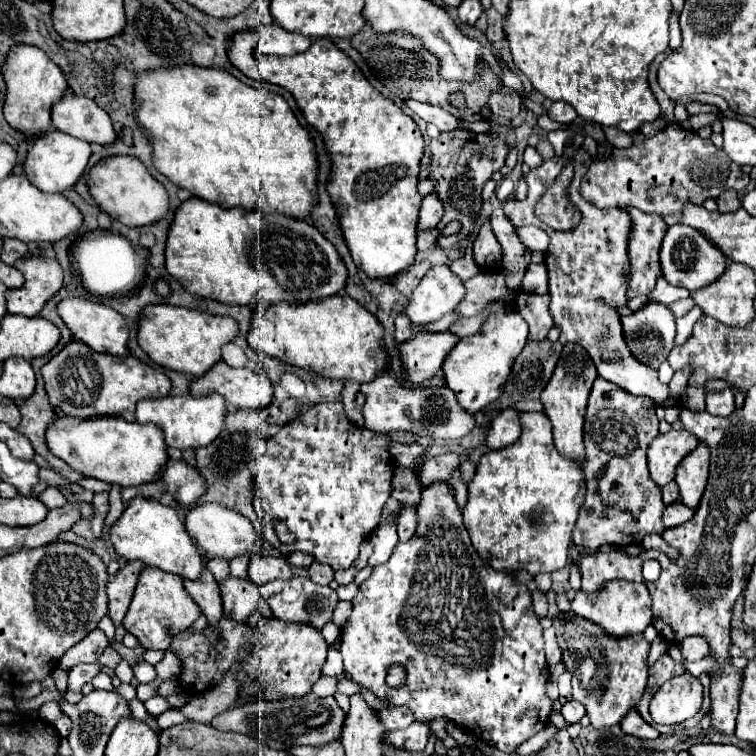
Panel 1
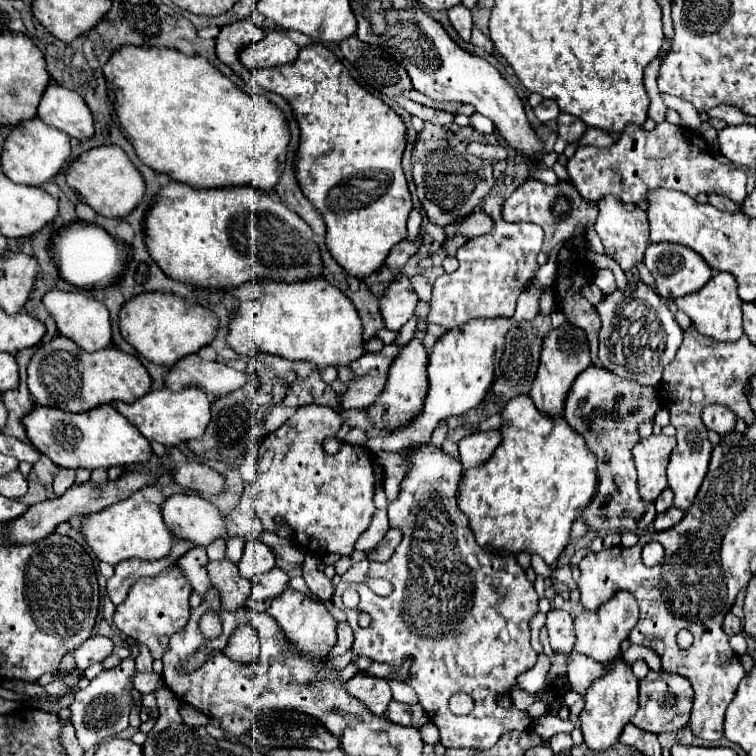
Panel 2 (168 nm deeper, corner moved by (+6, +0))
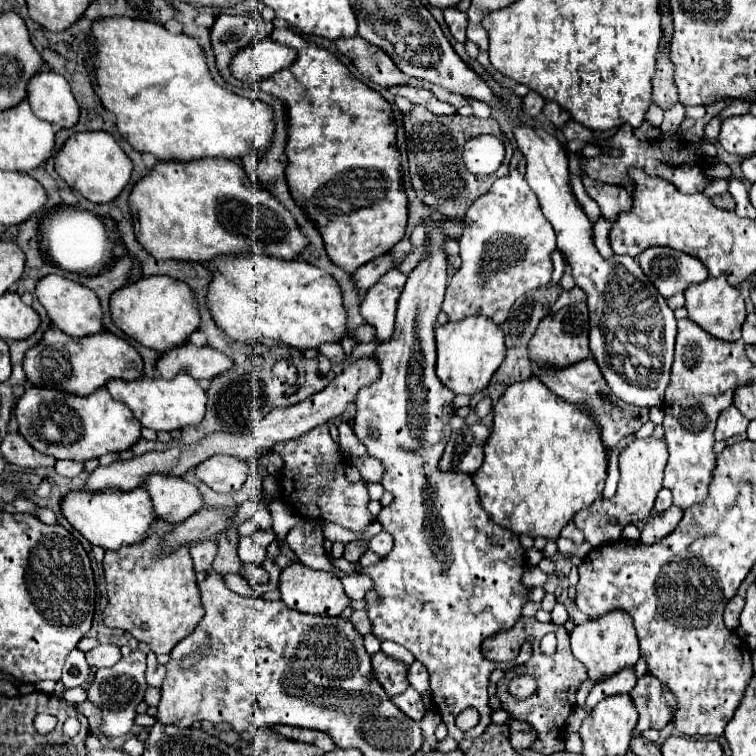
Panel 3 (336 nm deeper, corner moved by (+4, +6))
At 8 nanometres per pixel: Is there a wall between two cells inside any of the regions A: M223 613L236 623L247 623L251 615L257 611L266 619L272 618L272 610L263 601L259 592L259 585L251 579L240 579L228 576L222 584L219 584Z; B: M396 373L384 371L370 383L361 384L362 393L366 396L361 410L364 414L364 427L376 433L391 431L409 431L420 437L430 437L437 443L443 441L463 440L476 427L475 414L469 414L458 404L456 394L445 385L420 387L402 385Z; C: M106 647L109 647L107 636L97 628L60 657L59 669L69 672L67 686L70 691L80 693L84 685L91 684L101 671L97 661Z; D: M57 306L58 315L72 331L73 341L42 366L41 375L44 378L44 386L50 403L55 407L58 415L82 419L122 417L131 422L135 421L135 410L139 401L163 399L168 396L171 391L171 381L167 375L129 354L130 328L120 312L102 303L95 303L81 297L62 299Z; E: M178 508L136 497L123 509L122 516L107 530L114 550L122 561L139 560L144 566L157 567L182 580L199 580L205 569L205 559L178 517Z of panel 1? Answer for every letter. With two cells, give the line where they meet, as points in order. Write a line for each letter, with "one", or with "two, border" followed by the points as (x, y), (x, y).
A: one
B: one
C: two, border (96, 662), (76, 664), (69, 672)
D: two, border (73, 340), (80, 340), (98, 352), (107, 352), (120, 357), (128, 354)
E: one

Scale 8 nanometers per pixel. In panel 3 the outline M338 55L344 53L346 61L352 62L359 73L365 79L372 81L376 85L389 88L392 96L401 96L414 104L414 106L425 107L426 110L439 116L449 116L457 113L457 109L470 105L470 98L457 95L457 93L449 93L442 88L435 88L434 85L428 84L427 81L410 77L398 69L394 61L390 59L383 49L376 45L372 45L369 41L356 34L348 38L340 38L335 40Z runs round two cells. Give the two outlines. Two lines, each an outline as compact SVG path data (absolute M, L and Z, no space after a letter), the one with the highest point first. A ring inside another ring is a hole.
M356 34L348 38L340 38L335 40L335 46L337 48L338 55L342 56L340 53L344 53L347 58L346 61L352 62L359 73L361 73L365 79L372 81L376 85L380 85L385 88L392 88L395 86L407 86L412 88L425 88L426 90L432 92L439 101L450 103L460 109L464 105L470 105L470 98L457 95L457 93L449 93L442 88L435 88L434 85L428 84L427 81L410 77L398 69L397 65L394 64L394 61L390 59L388 54L384 52L383 49L376 45L372 45L369 41L365 41L364 38Z
M395 86L389 88L392 96L401 96L414 104L425 107L426 110L439 116L449 116L457 113L456 107L450 103L439 101L432 92L425 88L412 88L407 86Z

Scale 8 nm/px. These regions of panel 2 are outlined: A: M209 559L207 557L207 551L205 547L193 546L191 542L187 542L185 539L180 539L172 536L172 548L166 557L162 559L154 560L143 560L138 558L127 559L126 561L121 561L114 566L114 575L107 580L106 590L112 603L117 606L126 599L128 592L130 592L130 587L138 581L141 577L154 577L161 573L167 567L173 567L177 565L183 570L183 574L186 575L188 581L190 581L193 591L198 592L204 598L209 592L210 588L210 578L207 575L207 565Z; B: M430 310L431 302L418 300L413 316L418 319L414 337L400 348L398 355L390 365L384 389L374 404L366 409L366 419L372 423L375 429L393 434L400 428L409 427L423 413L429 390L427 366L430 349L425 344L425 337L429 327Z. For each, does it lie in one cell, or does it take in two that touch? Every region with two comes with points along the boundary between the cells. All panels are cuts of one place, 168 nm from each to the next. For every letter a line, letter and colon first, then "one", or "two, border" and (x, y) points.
A: two, border (192, 545), (176, 562), (177, 564)
B: one

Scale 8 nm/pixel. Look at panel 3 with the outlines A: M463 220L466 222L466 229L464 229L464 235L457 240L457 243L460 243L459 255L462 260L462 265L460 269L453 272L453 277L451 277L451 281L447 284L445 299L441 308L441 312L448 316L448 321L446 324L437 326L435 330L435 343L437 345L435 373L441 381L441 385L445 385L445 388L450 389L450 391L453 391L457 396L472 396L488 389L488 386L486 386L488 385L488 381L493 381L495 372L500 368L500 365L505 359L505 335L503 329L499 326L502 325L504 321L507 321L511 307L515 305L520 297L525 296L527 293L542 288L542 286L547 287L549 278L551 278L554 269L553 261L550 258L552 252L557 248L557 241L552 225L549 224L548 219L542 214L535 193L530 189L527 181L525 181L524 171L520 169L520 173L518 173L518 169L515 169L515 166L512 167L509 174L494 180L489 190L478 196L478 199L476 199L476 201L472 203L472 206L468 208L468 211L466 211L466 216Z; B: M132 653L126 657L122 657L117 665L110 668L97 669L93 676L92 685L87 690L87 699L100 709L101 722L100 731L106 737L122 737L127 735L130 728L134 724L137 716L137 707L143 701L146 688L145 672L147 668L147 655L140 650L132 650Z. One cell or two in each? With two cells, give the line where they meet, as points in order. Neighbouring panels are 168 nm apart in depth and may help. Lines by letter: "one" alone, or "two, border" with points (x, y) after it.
A: two, border (448, 320), (459, 320), (466, 316), (482, 314), (498, 326)
B: one

